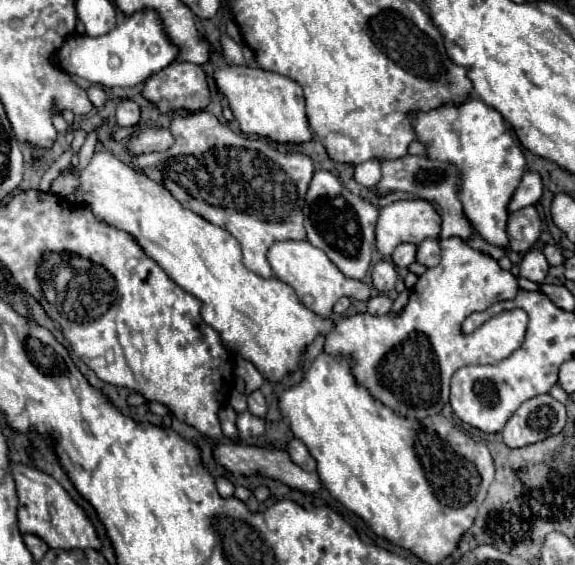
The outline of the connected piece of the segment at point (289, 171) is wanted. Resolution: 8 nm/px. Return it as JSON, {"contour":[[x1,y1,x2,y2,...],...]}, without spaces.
{"contour":[[209,112,175,114,171,120,171,134,175,136,175,144,167,152,137,156,137,168,157,184,163,184,185,208,235,236,243,250,243,264,251,272,263,278,273,278,273,270,267,262,267,250,275,242,307,238,303,226,303,204,315,172,311,158,293,152,279,152,263,138,247,138,243,134,235,134]]}

